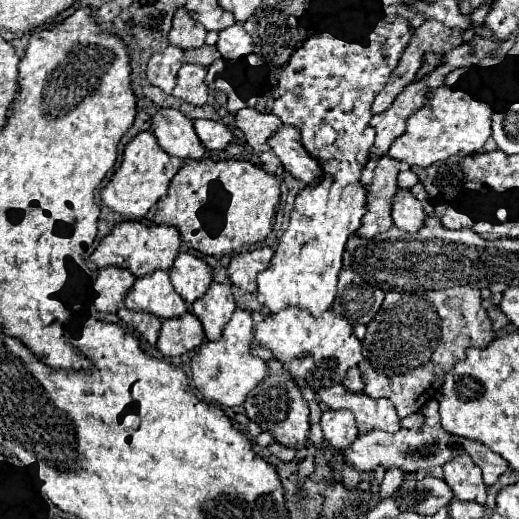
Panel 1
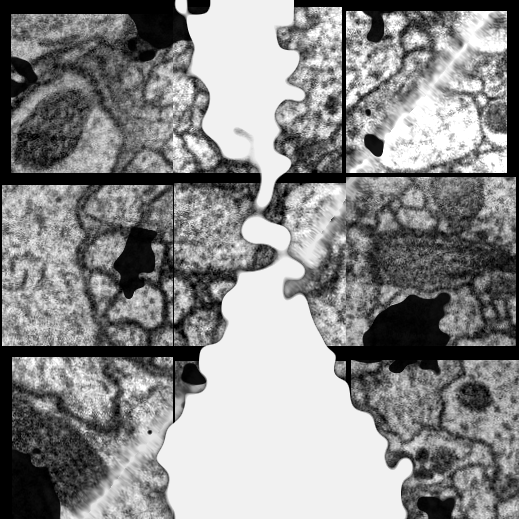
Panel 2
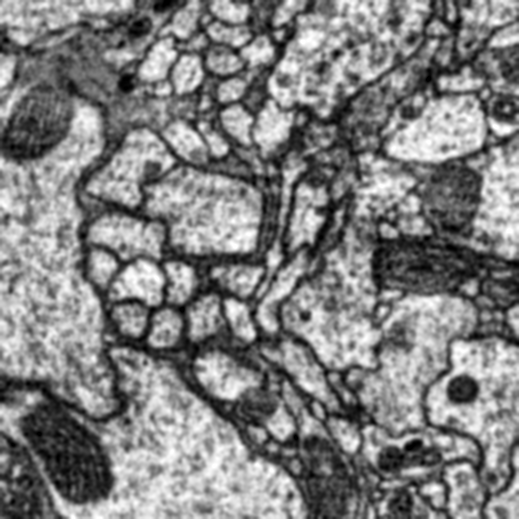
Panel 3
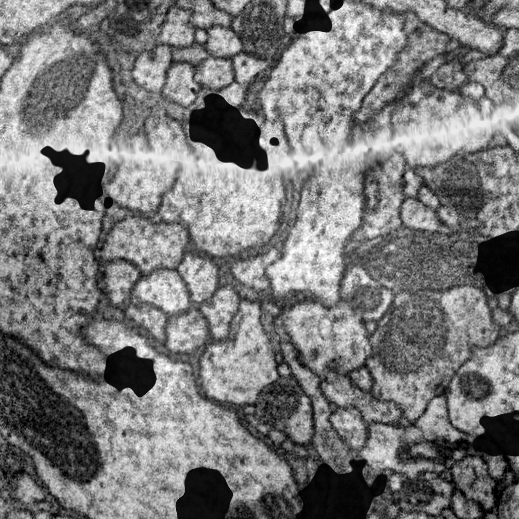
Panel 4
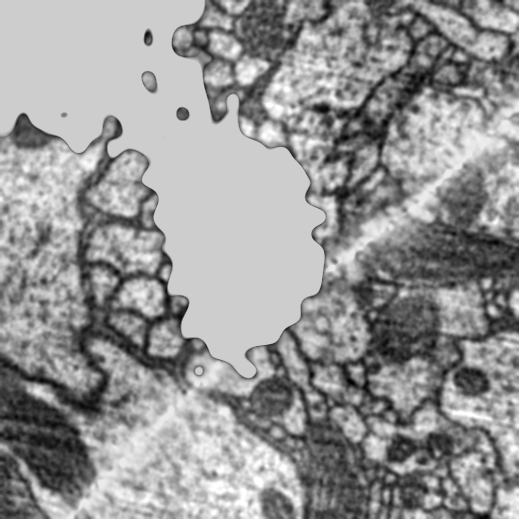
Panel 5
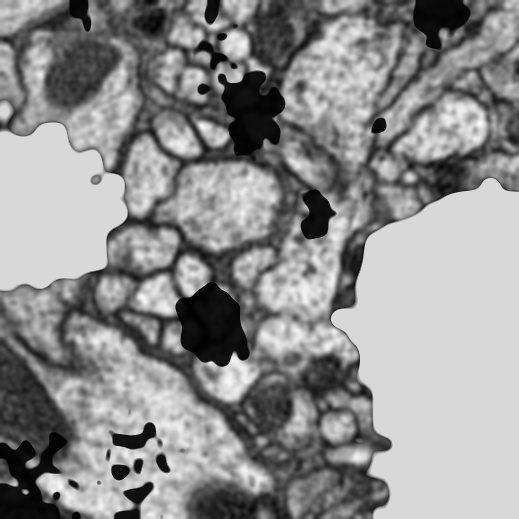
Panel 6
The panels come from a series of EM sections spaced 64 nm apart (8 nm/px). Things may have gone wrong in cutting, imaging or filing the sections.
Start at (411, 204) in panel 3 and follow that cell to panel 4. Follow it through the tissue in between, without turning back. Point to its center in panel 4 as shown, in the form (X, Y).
(426, 196)

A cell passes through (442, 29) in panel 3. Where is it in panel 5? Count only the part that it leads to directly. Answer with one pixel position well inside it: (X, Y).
(420, 29)

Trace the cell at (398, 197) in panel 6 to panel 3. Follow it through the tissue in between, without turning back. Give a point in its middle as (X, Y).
(415, 227)

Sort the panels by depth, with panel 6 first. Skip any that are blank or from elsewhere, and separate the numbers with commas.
6, 1, 4, 5, 2, 3

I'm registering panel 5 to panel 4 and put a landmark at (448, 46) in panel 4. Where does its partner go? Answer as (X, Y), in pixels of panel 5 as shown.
(450, 52)

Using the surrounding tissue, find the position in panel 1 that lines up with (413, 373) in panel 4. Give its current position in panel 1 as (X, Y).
(404, 374)

